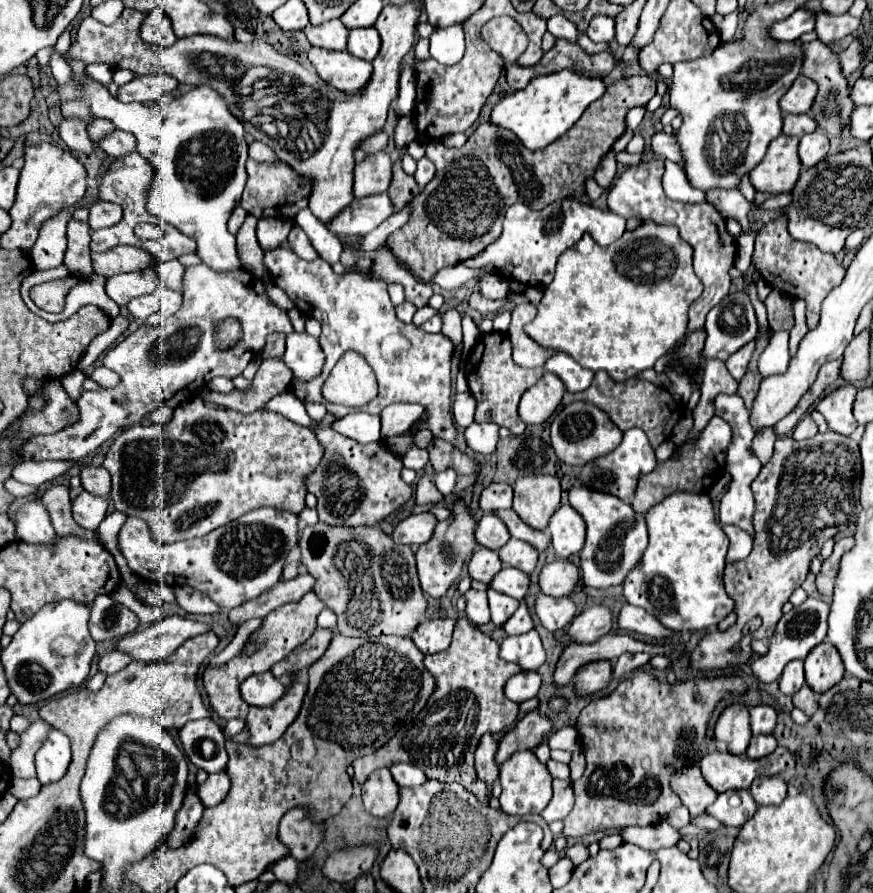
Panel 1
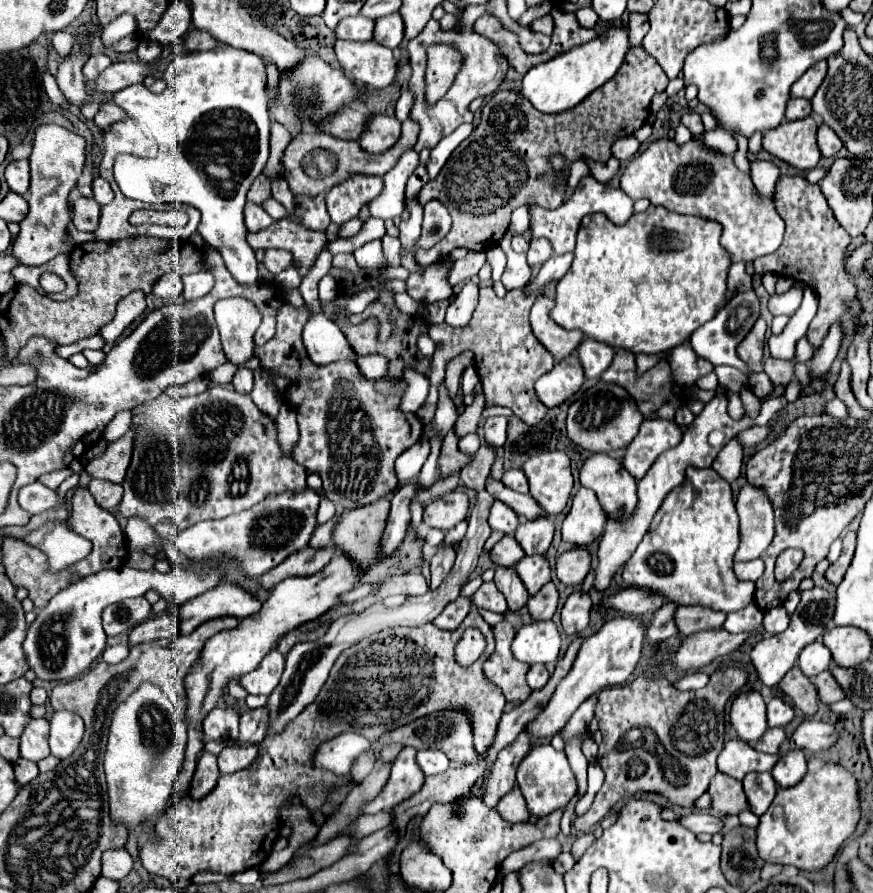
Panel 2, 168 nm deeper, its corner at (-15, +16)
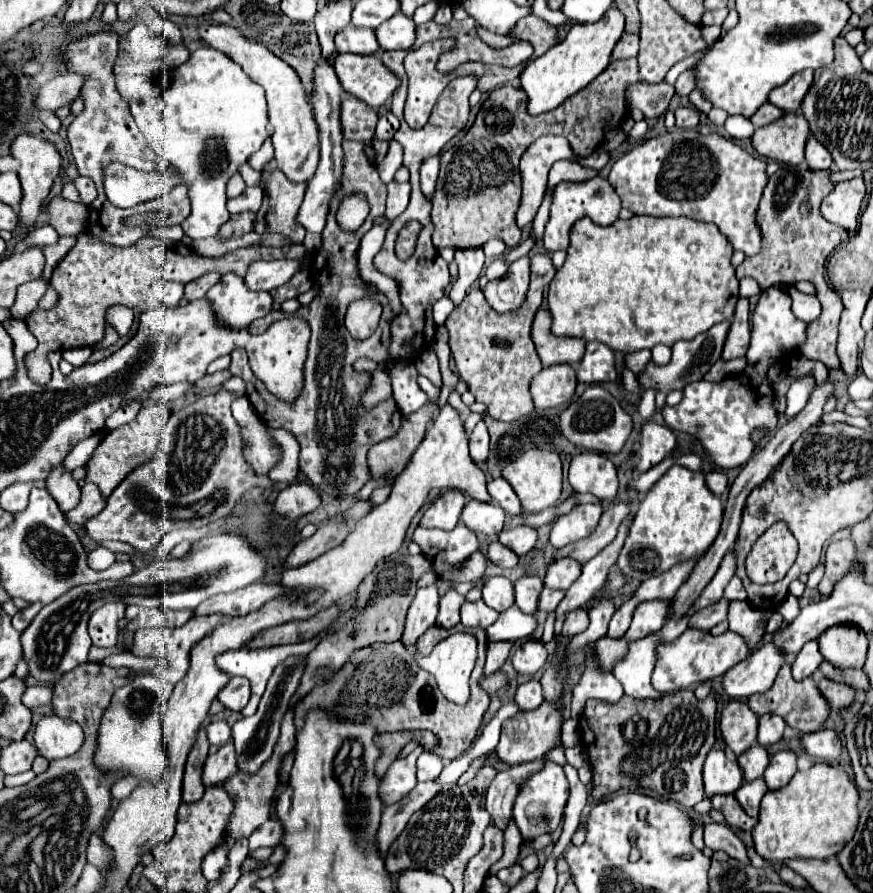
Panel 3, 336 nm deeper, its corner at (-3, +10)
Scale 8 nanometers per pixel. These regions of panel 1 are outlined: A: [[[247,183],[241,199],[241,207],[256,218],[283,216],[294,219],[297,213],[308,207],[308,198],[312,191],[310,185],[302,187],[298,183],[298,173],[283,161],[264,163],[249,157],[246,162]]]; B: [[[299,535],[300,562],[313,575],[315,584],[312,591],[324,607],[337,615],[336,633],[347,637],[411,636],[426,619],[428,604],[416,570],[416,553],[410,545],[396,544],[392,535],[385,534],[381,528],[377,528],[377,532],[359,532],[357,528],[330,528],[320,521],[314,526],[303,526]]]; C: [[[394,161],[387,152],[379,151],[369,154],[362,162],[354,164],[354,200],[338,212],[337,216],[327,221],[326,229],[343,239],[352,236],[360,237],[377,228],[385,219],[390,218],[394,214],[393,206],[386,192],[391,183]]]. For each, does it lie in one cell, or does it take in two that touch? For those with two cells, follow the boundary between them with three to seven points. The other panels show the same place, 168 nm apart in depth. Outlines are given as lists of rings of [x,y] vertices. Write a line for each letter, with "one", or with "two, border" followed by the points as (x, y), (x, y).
A: one
B: one
C: two, border (385, 193), (377, 192), (354, 198)

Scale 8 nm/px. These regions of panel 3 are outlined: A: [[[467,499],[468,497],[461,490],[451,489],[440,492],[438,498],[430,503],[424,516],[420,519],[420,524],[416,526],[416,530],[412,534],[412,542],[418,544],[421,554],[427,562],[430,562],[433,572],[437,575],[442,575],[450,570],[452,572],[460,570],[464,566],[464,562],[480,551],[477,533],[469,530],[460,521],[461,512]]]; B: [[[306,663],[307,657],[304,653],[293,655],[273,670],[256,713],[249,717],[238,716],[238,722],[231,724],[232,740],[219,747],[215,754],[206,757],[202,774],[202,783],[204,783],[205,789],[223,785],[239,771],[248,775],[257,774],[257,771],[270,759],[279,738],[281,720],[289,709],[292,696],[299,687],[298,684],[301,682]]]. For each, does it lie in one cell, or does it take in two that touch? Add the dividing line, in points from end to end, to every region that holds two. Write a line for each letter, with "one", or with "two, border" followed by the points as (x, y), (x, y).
A: two, border (459, 520), (449, 530), (418, 525)
B: two, border (232, 740), (235, 764), (238, 771)

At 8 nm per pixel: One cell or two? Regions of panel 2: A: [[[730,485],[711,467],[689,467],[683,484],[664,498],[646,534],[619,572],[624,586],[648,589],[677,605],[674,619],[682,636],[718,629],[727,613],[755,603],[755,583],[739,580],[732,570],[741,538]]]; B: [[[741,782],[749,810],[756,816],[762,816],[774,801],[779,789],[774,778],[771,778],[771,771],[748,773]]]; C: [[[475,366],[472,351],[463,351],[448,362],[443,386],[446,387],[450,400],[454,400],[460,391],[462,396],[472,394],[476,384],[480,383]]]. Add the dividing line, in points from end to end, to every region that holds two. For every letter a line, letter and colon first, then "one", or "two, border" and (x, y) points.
A: two, border (677, 607), (679, 605), (701, 605), (726, 613)
B: one
C: two, border (474, 364), (471, 363), (461, 373), (459, 378), (460, 390)

